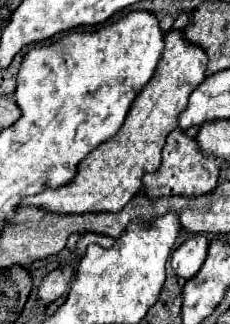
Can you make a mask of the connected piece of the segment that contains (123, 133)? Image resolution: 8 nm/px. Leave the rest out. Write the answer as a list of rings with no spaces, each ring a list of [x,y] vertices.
[[[182,29],[166,33],[166,47],[156,73],[134,99],[124,125],[118,135],[108,143],[96,147],[86,159],[80,161],[76,177],[58,189],[46,189],[40,195],[24,197],[20,205],[40,205],[52,213],[88,213],[88,211],[120,211],[140,189],[144,173],[160,167],[160,151],[170,131],[176,129],[178,115],[186,109],[190,91],[204,81],[208,55],[196,43],[188,43]]]

